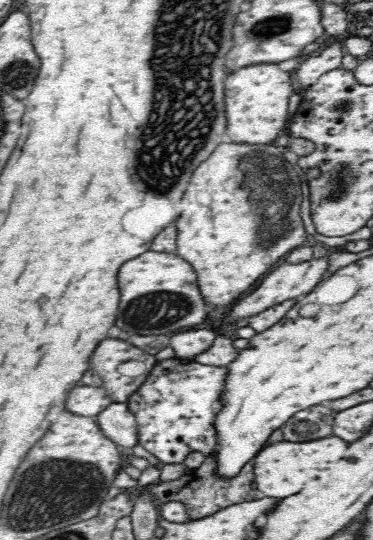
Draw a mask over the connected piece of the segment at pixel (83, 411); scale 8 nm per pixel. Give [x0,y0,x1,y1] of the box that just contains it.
[66,386,112,416]

